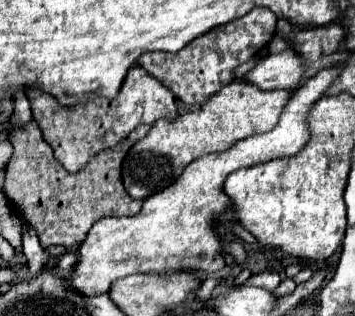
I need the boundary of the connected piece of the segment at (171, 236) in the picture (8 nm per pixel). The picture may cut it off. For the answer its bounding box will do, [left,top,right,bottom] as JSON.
[71,67,337,293]

